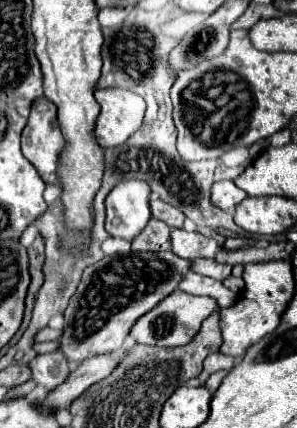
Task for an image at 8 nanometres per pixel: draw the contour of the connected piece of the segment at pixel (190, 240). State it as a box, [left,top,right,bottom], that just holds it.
[171,228,221,260]

